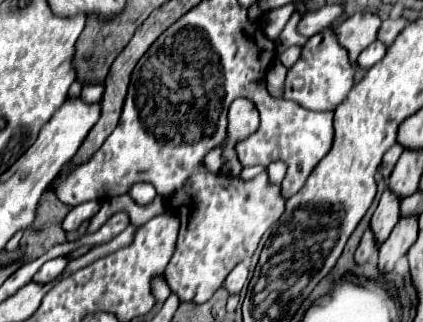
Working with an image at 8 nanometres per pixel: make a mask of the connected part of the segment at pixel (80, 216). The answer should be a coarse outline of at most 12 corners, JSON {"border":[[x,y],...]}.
{"border":[[88,201],[72,207],[62,223],[64,231],[76,231],[90,221],[102,202]]}

